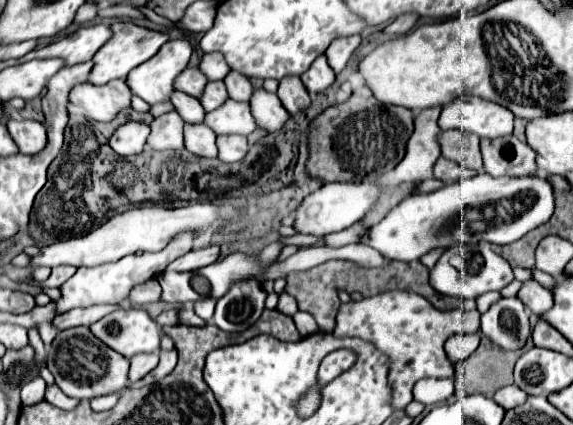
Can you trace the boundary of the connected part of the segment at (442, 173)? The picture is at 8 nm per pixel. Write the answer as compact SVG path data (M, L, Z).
M439 157L439 163L435 163L435 171L433 171L433 177L441 179L445 183L453 183L453 181L459 181L459 179L469 179L473 175L477 175L477 171L469 171L465 167L459 167L457 163L451 163L449 159L443 159L443 157Z

